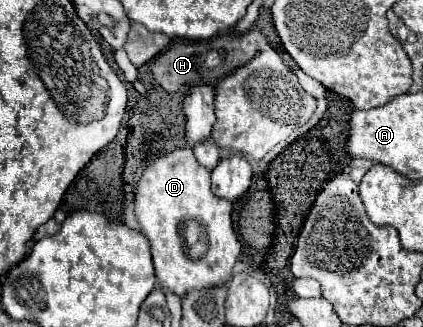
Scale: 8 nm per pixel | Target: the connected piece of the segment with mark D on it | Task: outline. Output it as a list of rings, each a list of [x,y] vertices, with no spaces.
[[[192,150],[168,152],[144,170],[134,198],[134,214],[152,244],[156,278],[162,288],[186,298],[192,290],[216,288],[230,280],[242,248],[232,226],[232,204],[210,192],[210,170],[198,164]]]

